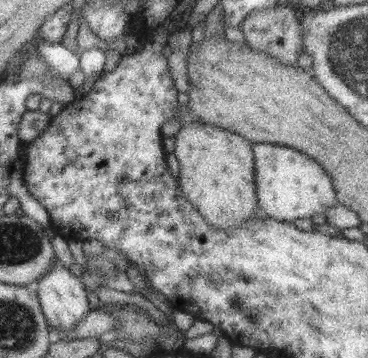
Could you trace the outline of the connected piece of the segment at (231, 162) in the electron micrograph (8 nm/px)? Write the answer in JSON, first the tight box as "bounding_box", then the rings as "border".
{"bounding_box":[172,122,260,230],"border":[[[192,122],[182,126],[176,134],[172,153],[178,161],[178,184],[182,194],[190,204],[193,204],[200,216],[210,222],[216,230],[234,230],[236,226],[257,218],[260,215],[256,201],[256,185],[254,185],[253,143],[245,138],[224,130],[220,126],[212,126],[204,122]]]}

